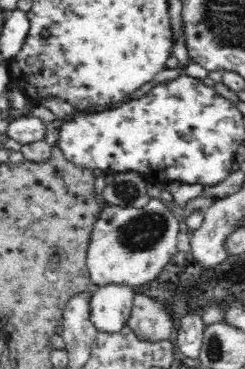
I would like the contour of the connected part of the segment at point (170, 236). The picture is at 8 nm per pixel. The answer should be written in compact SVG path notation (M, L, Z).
M155 193L144 208L122 208L102 203L99 210L86 257L91 284L95 288L117 284L136 290L156 281L178 253L179 227L174 219L178 216L170 212Z

